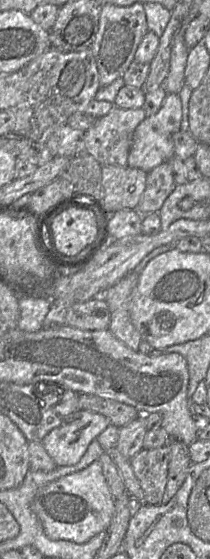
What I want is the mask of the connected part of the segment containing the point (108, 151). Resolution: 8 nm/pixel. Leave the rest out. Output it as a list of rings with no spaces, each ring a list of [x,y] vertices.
[[[113,106],[105,116],[84,133],[85,152],[93,156],[101,165],[127,166],[127,159],[137,126],[146,118],[145,111],[138,109],[123,109]]]

